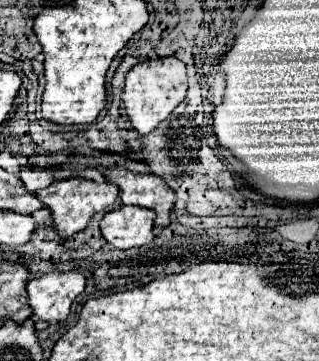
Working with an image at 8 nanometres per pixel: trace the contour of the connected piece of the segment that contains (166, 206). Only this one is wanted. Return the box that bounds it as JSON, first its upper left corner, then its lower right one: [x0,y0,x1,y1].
[104,167,176,227]

